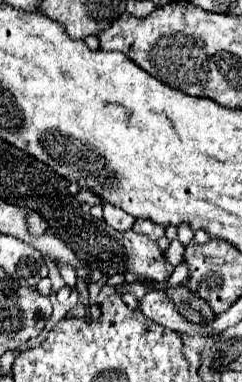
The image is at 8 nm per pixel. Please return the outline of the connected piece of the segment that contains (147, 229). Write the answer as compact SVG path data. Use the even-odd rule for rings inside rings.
M137 219L137 221L135 221L135 225L133 225L133 231L135 231L135 233L143 233L143 235L151 237L153 241L157 241L159 237L163 237L163 235L165 235L163 225L157 225L157 223L149 221L149 219Z

